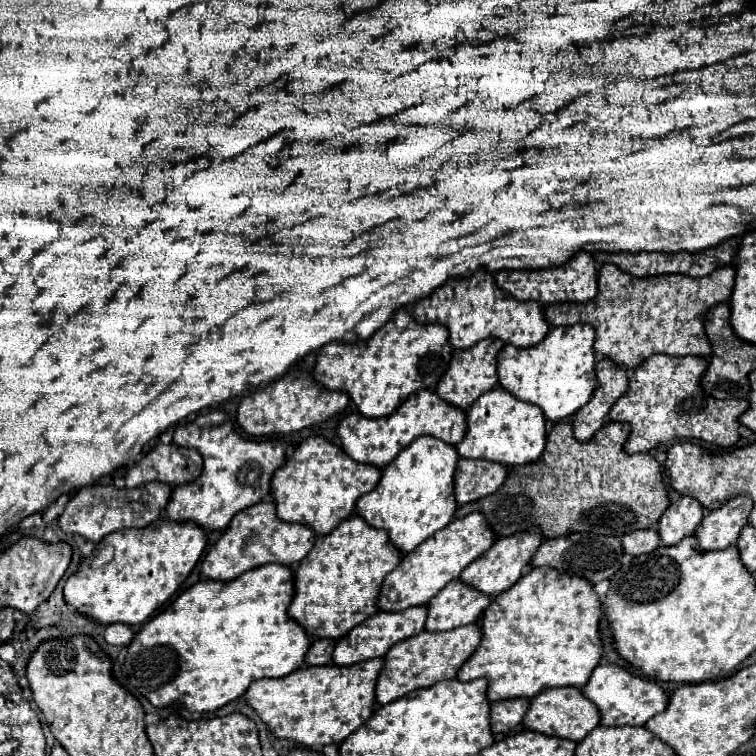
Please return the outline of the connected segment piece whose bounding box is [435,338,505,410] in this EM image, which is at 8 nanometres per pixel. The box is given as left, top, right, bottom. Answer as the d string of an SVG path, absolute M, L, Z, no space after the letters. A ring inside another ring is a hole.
M485 338L485 340L477 342L473 348L455 350L453 360L451 360L445 376L441 376L441 380L435 386L437 396L441 400L445 400L447 404L453 404L461 410L467 410L481 394L485 394L497 386L497 352L503 346L505 344L501 340Z

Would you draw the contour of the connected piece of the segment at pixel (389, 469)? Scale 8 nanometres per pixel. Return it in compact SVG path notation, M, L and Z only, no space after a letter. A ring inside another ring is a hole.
M421 436L403 448L391 464L381 470L377 488L357 500L357 514L373 528L385 530L389 540L403 552L415 550L423 540L445 528L457 510L453 498L453 476L457 468L457 452L453 446L433 436Z

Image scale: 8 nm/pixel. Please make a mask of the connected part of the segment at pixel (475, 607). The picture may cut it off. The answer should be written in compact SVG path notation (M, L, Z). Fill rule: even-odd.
M453 580L427 604L425 630L445 632L459 626L475 624L489 602L491 598L483 592L475 592L463 582Z

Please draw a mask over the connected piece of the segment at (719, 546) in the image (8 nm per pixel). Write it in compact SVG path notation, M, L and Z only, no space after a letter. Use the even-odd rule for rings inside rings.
M737 496L725 502L721 508L711 510L703 516L701 524L695 528L695 538L701 550L725 550L737 542L743 526L747 526L747 516L753 508L749 496Z

